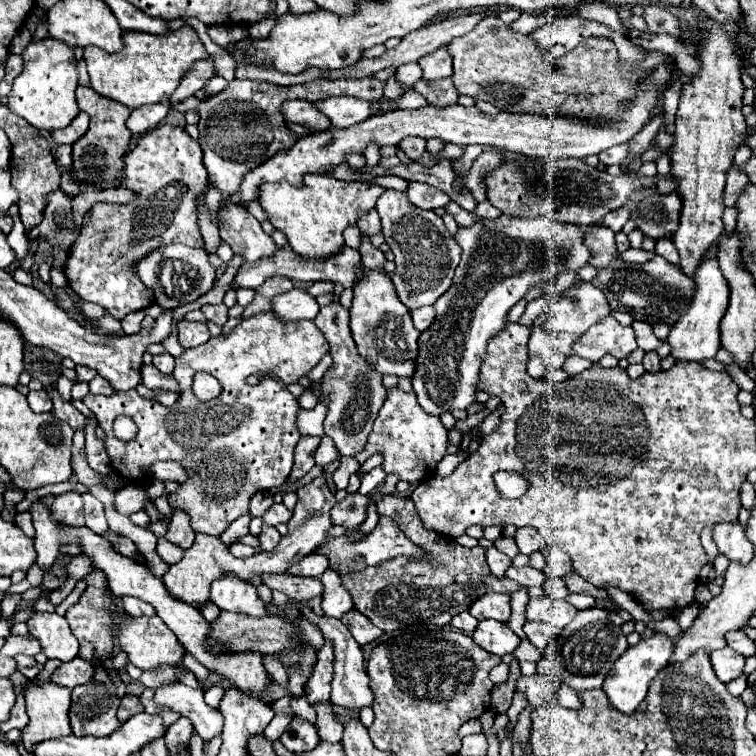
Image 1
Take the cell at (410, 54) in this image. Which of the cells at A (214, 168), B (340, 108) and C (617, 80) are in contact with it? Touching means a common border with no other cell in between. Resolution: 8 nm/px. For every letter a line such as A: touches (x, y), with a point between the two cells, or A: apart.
A: touches (351, 77)
B: apart
C: touches (466, 33)

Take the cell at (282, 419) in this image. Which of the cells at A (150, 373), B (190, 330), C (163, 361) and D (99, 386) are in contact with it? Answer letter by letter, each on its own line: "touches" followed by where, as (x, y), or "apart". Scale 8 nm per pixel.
A: touches (176, 382)
B: touches (198, 345)
C: touches (173, 365)
D: touches (102, 394)

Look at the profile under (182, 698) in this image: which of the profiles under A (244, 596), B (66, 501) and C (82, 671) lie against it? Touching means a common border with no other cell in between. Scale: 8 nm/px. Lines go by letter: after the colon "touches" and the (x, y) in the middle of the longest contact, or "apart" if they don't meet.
A: apart
B: apart
C: apart

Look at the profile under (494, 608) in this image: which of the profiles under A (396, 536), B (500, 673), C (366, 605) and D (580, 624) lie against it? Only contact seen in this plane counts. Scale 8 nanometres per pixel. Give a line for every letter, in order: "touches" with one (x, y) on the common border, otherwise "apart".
A: apart
B: apart
C: touches (488, 593)
D: apart

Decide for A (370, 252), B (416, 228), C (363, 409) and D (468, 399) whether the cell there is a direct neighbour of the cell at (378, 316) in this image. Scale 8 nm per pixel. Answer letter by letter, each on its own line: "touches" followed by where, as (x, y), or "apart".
A: touches (373, 269)
B: touches (398, 295)
C: touches (357, 350)
D: touches (416, 355)

